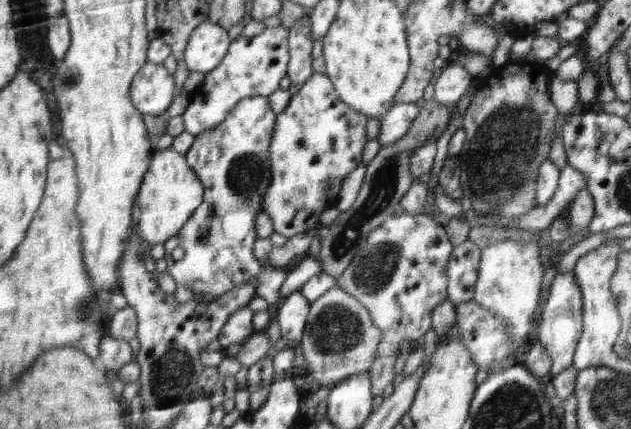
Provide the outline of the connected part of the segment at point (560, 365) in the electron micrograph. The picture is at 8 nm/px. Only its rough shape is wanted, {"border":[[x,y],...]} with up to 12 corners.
{"border":[[573,271],[549,288],[537,341],[548,379],[573,363],[583,302]]}

